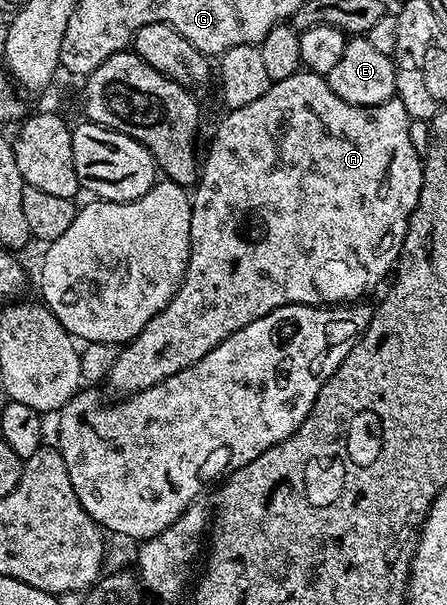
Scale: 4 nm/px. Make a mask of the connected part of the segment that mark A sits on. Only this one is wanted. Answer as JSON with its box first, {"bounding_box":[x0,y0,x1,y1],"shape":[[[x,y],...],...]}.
{"bounding_box":[111,69,423,397],"shape":[[[300,69],[293,73],[293,77],[274,80],[271,88],[261,93],[257,101],[232,107],[226,114],[211,139],[211,148],[207,151],[207,159],[205,155],[202,160],[199,181],[191,195],[191,252],[185,277],[169,305],[165,305],[165,309],[161,309],[157,317],[148,321],[141,333],[137,333],[137,337],[120,350],[123,352],[111,363],[111,387],[120,391],[120,396],[126,397],[137,391],[144,391],[173,377],[173,373],[181,373],[181,369],[201,361],[205,353],[237,333],[237,329],[245,329],[245,325],[265,317],[278,307],[287,307],[291,303],[338,305],[362,300],[386,275],[388,278],[392,274],[393,268],[399,262],[399,250],[403,248],[407,226],[423,184],[423,159],[414,151],[409,137],[412,117],[400,99],[396,97],[372,107],[349,105],[341,101],[337,93],[333,93],[324,76]]]}

